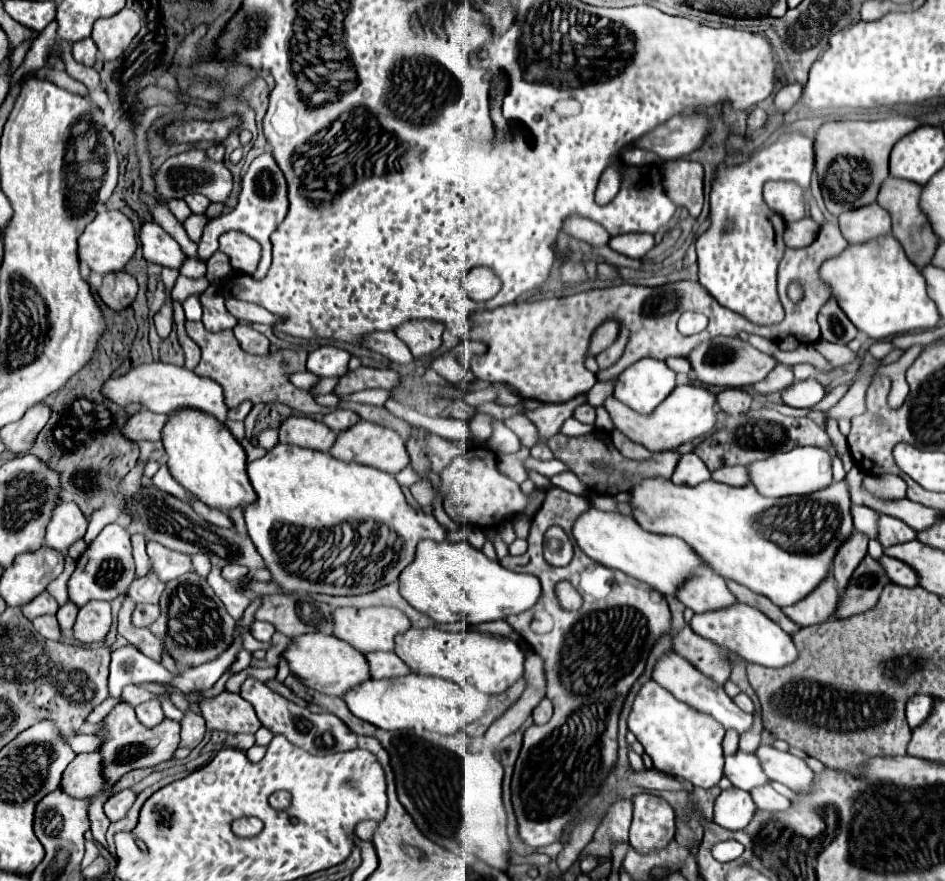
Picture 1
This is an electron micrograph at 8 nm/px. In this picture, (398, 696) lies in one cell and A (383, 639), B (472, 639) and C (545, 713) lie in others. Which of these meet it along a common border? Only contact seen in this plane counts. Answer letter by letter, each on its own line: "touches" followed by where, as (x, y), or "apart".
A: apart
B: touches (451, 680)
C: apart

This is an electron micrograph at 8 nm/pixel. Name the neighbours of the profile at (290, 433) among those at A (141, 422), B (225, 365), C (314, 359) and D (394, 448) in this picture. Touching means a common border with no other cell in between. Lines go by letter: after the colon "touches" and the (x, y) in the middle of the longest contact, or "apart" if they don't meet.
A: apart
B: touches (307, 415)
C: apart
D: touches (333, 443)

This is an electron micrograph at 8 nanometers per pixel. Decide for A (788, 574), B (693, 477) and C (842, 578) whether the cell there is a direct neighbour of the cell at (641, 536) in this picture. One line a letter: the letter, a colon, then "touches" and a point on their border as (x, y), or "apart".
A: touches (675, 536)
B: apart
C: apart

